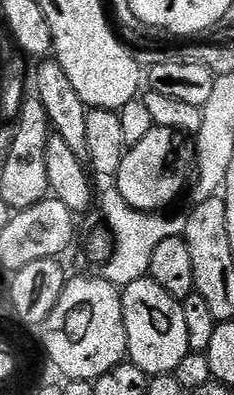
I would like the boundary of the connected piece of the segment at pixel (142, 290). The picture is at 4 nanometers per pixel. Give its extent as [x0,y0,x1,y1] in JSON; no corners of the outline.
[121,276,192,378]

